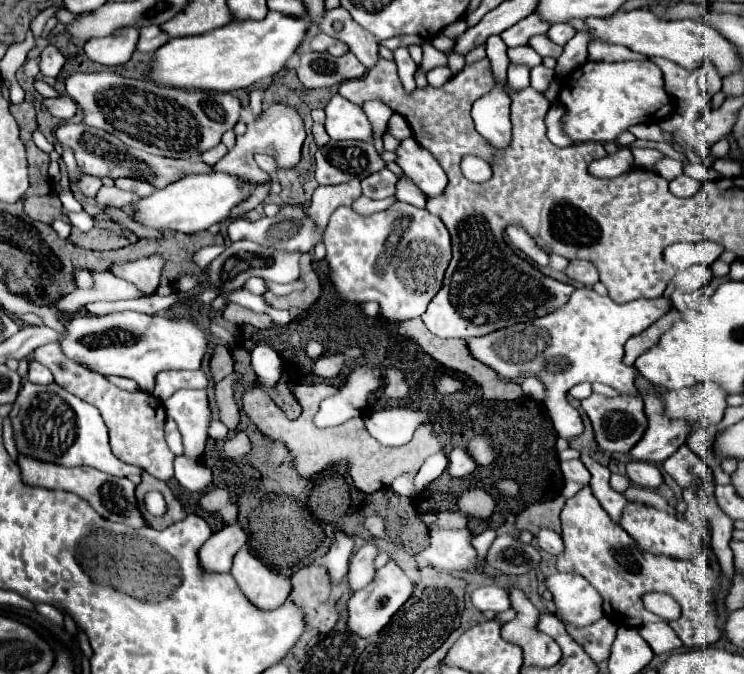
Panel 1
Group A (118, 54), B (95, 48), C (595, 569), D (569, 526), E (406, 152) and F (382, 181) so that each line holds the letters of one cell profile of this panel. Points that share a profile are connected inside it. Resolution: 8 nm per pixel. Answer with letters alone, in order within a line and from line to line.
A B
C D
E
F

